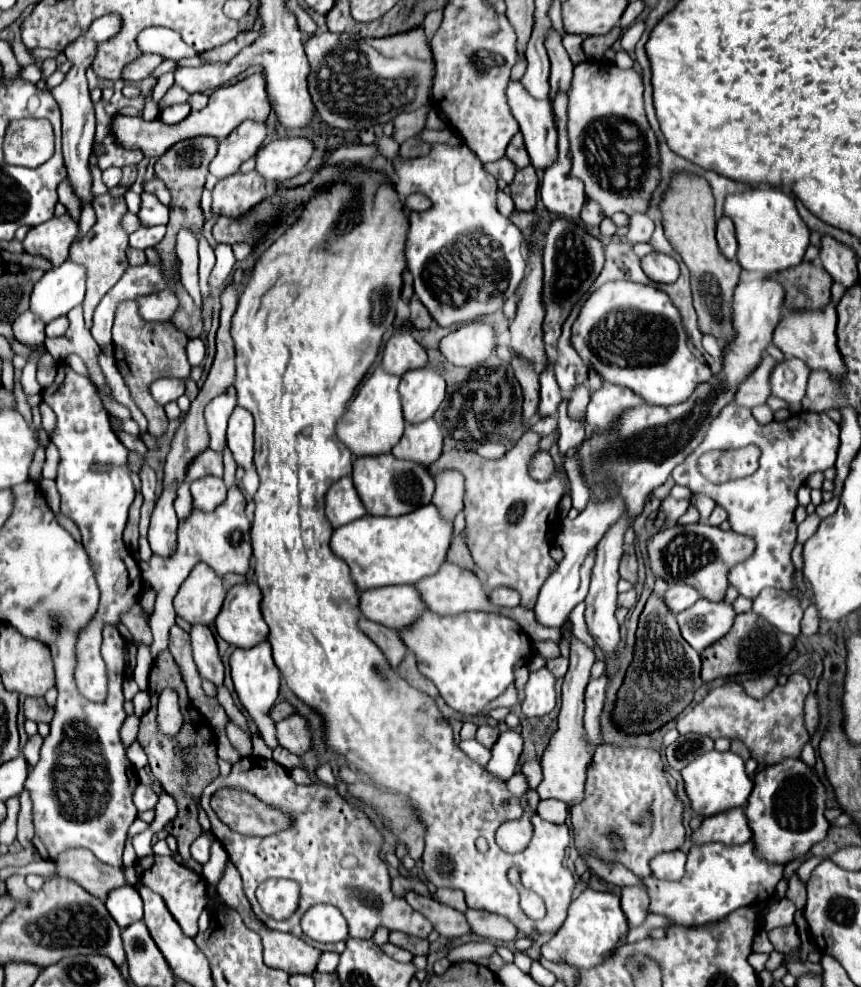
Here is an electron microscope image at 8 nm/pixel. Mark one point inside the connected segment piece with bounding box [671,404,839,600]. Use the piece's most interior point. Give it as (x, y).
(761, 505)

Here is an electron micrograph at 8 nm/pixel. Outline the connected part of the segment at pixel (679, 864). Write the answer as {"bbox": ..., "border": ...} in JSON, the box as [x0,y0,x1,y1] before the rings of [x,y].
{"bbox":[651,850,687,882],"border":[[[681,850],[663,852],[651,860],[653,876],[659,880],[679,882],[685,876],[685,860],[687,860],[687,854]]]}

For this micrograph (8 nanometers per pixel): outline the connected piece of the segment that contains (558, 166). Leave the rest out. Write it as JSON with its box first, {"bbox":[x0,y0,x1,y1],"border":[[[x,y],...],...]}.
{"bbox":[541,92,585,222],"border":[[[559,92],[553,100],[553,108],[559,116],[559,142],[557,142],[557,160],[545,170],[543,174],[543,182],[541,182],[541,200],[547,208],[547,212],[553,212],[561,218],[567,218],[567,220],[573,220],[573,222],[579,222],[581,220],[581,208],[585,204],[585,192],[583,192],[583,182],[579,178],[573,178],[569,176],[569,170],[571,170],[571,160],[569,160],[569,139],[567,134],[567,128],[565,128],[565,112],[567,112],[568,95],[565,92]]]}

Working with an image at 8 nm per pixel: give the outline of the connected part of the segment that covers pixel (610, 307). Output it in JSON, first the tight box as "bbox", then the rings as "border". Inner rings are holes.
{"bbox":[573,280,705,406],"border":[[[629,280],[607,282],[583,304],[573,324],[573,346],[603,380],[637,392],[647,404],[675,406],[691,398],[705,358],[695,352],[679,310],[663,290]]]}

